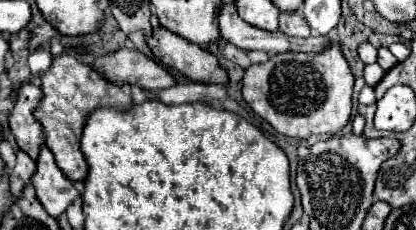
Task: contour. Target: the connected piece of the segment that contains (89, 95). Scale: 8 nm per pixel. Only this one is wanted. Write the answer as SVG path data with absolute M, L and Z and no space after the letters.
M69 49L53 59L51 69L41 77L43 99L35 111L35 117L41 121L45 131L45 145L53 151L59 169L67 175L69 181L85 181L89 171L79 143L87 117L99 107L117 107L125 111L133 105L129 85L113 85L107 79L101 79L101 75L91 65L85 65L81 61L81 55L83 51Z

